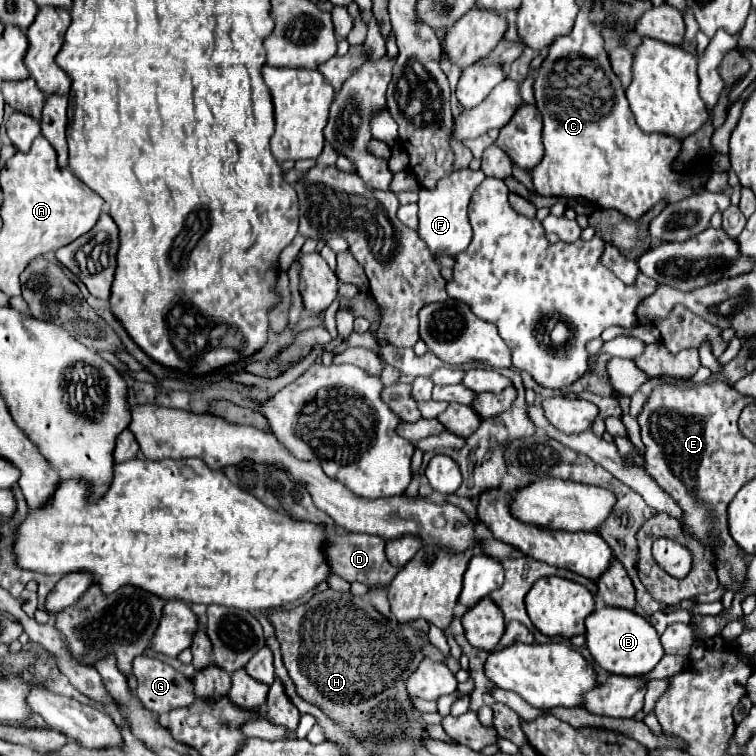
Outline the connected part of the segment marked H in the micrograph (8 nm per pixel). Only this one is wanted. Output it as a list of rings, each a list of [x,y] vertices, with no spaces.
[[[322,592],[292,610],[274,608],[268,614],[268,622],[276,630],[282,660],[298,696],[322,708],[332,722],[338,722],[344,732],[358,738],[364,748],[380,752],[380,746],[384,746],[386,740],[420,740],[426,736],[426,722],[412,706],[406,690],[406,678],[424,660],[422,650],[428,644],[428,636],[424,632],[416,630],[410,622],[400,624],[392,616],[382,616],[366,596],[354,596],[350,592]]]

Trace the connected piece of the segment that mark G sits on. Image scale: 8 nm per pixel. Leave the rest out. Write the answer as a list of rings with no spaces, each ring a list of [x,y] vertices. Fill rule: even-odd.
[[[138,656],[134,662],[134,676],[138,680],[138,700],[146,710],[156,714],[168,714],[178,706],[192,706],[196,700],[192,678],[156,658]]]

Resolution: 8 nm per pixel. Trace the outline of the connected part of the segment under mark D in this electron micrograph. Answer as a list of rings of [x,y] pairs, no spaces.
[[[328,534],[324,548],[326,548],[326,556],[330,562],[330,570],[338,576],[342,576],[348,582],[362,582],[366,586],[388,586],[392,582],[392,578],[396,576],[398,568],[394,568],[384,554],[384,538],[378,536],[370,536],[370,534],[346,534],[346,536],[338,536],[338,534]]]

